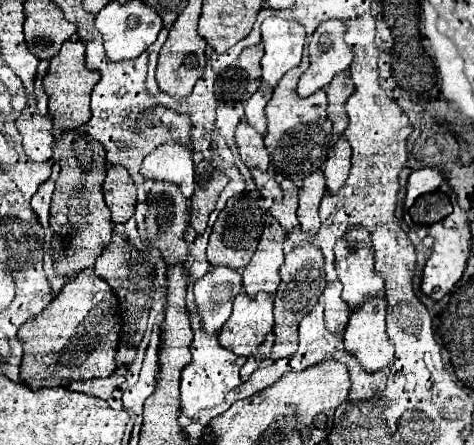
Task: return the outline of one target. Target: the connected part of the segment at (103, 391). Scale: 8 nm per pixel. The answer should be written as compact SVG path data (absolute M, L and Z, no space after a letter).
M112 374L108 378L92 378L92 380L84 380L84 382L74 382L70 384L68 388L70 390L76 390L76 392L82 392L82 394L90 394L90 396L96 396L96 398L102 398L102 400L108 400L112 390L124 382L124 376L118 376L118 374Z

